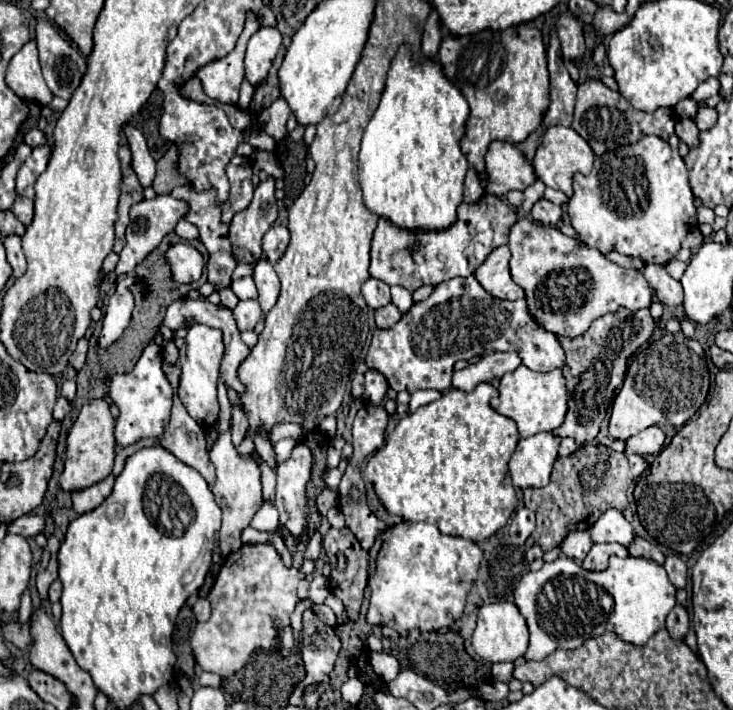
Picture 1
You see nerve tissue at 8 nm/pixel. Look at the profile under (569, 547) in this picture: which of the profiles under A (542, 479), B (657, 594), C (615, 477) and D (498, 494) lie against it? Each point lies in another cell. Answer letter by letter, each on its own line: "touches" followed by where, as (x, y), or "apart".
A: apart
B: touches (570, 557)
C: touches (570, 533)
D: apart

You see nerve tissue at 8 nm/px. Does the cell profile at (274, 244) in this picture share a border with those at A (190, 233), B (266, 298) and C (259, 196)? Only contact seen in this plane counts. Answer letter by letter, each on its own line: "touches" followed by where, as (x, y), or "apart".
A: apart
B: touches (268, 259)
C: touches (262, 239)

